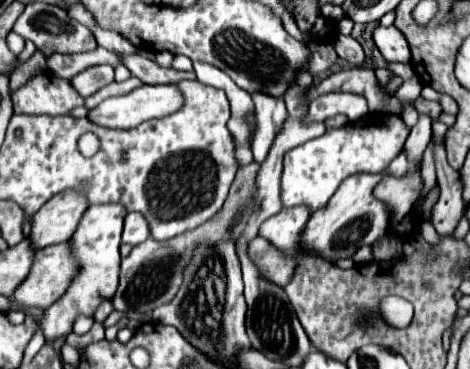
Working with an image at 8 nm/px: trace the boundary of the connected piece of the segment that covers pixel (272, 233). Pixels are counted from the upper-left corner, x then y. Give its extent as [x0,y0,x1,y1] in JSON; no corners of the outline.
[258,205,310,253]

